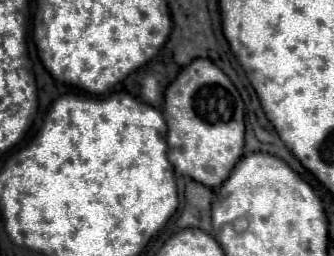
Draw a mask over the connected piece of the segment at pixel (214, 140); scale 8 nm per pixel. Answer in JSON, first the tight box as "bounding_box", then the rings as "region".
{"bounding_box":[163,58,243,188],"region":[[[207,58],[193,60],[166,89],[163,116],[169,128],[167,158],[177,174],[219,188],[243,156],[243,100],[221,68]]]}

